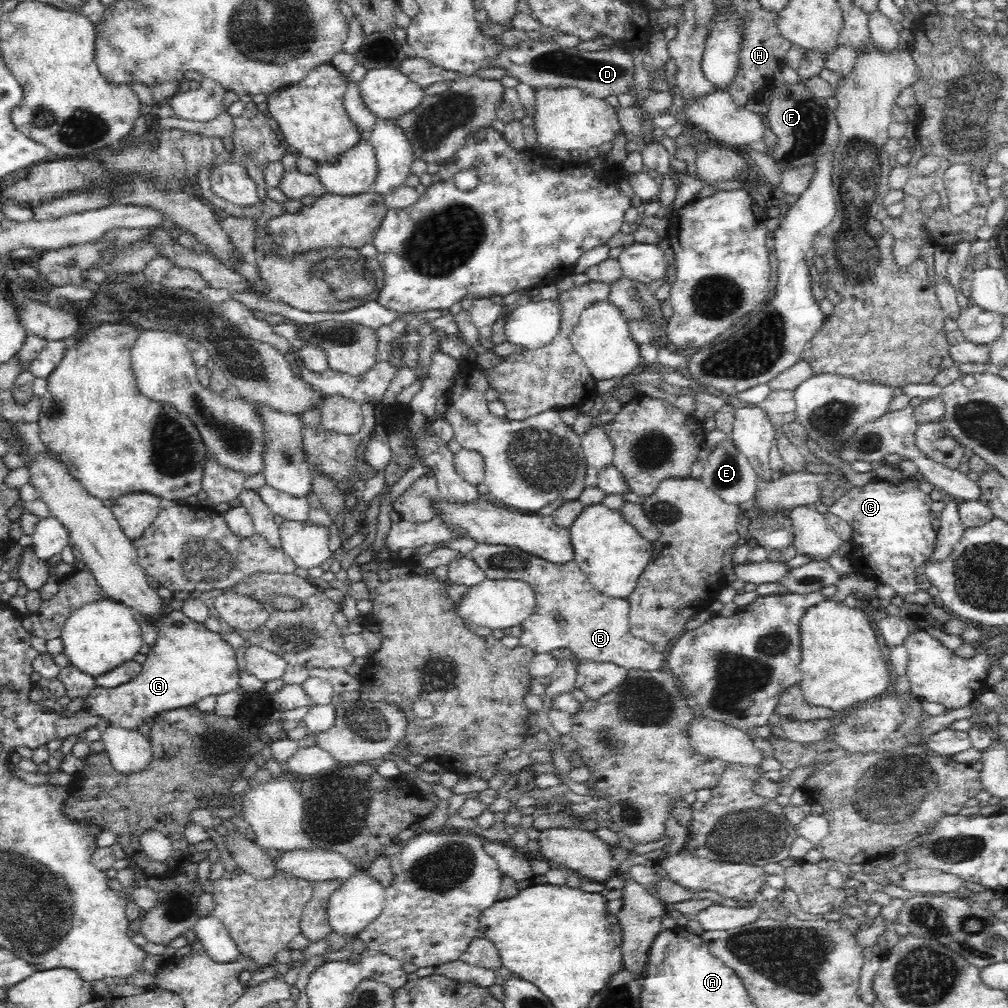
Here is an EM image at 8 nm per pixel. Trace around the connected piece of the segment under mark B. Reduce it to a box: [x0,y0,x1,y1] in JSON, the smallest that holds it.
[467,544,666,672]

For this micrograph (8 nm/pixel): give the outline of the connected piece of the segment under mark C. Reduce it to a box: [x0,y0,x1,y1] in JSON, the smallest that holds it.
[828,479,936,606]

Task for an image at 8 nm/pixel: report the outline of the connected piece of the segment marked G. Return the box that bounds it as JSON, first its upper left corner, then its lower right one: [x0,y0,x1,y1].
[81,610,241,732]

